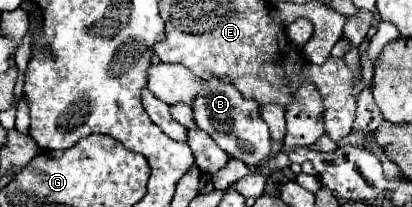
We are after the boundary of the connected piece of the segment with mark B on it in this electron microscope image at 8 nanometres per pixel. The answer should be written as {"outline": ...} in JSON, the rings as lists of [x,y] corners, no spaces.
{"outline":[[[206,78],[192,104],[194,104],[194,120],[198,128],[208,132],[212,140],[228,156],[242,160],[250,170],[256,170],[258,166],[264,164],[264,160],[270,154],[272,138],[268,134],[266,122],[260,116],[260,108],[254,100],[246,100],[232,84],[220,78]]]}

